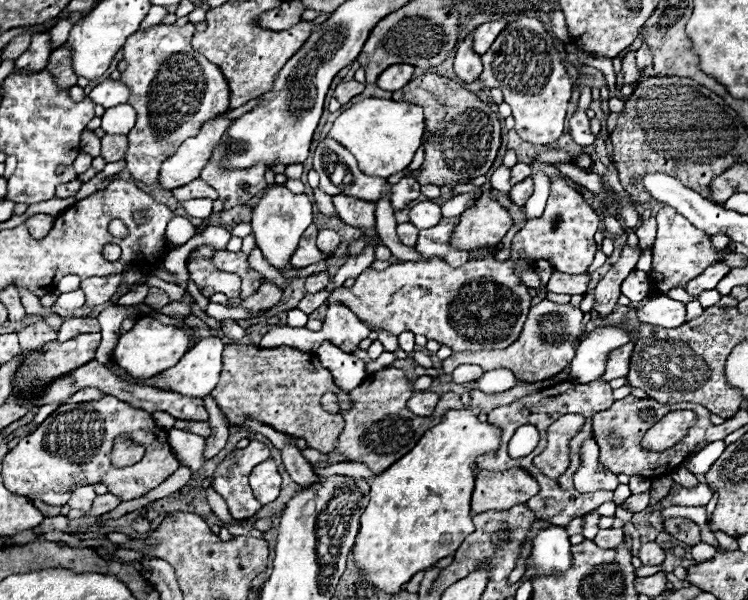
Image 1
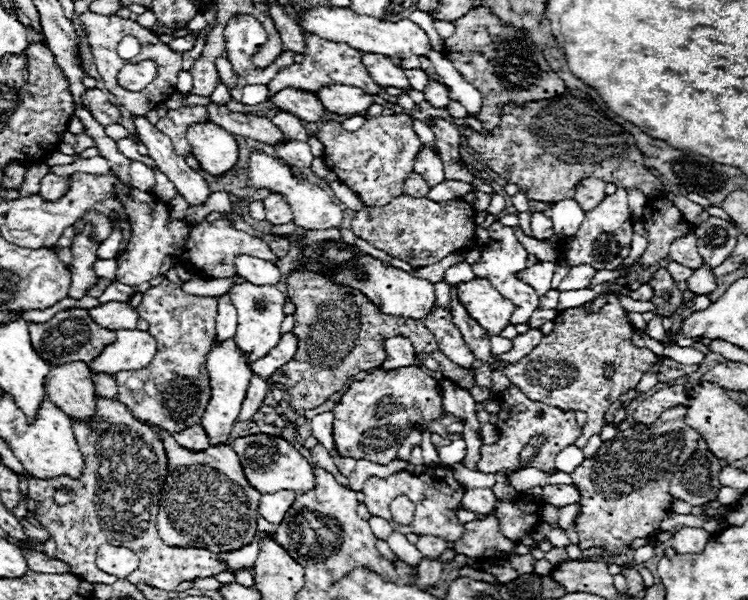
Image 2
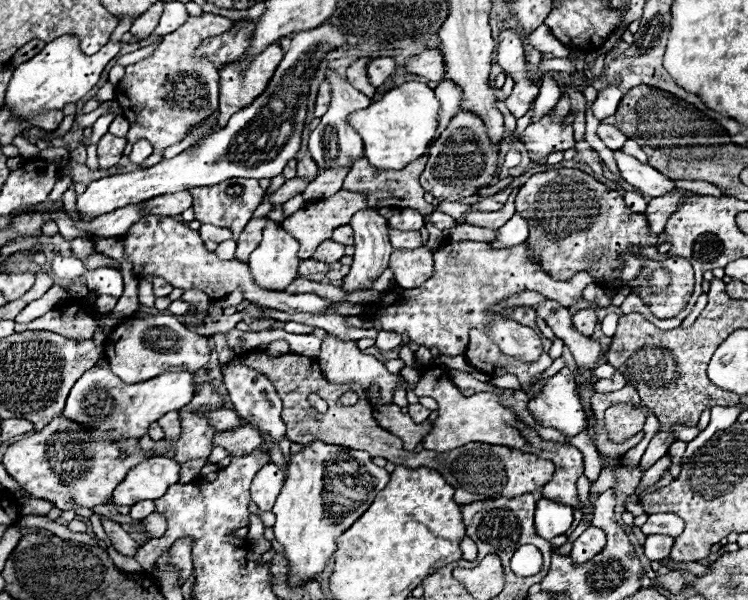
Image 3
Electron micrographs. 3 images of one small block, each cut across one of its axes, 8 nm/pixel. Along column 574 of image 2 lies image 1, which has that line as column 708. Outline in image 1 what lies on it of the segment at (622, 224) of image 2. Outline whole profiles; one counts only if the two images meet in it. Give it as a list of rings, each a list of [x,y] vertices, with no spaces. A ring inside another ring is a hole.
[[[662,206],[660,212],[656,214],[656,220],[658,220],[658,234],[652,246],[652,252],[654,252],[652,276],[654,276],[654,288],[662,296],[668,294],[672,288],[684,288],[688,280],[694,280],[696,276],[700,276],[700,272],[704,272],[704,268],[726,258],[726,254],[732,252],[730,246],[726,246],[722,252],[716,252],[716,248],[710,242],[710,236],[694,228],[688,218],[680,216],[670,206]]]

